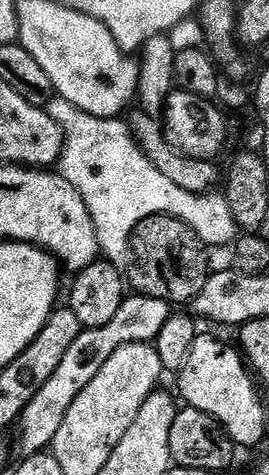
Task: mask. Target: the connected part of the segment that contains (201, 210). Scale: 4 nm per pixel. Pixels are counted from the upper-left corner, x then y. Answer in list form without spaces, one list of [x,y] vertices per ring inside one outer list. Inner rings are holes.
[[[60,98],[50,100],[47,111],[65,135],[65,149],[59,161],[61,176],[67,178],[67,182],[79,190],[83,202],[87,202],[99,238],[100,255],[114,267],[120,270],[126,267],[135,226],[152,216],[174,216],[182,220],[210,249],[221,248],[224,244],[229,246],[236,241],[239,229],[224,195],[217,190],[204,195],[188,193],[175,186],[152,165],[124,119],[99,118]]]

